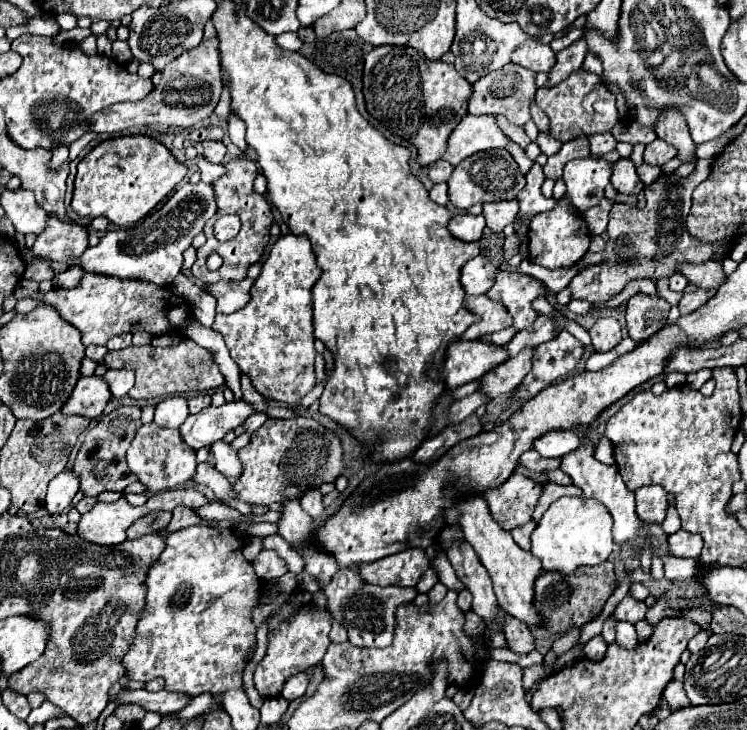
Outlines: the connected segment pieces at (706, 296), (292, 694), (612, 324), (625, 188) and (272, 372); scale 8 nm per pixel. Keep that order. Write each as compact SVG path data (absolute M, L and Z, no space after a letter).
M696 290L696 292L690 292L690 294L684 294L684 298L678 302L678 310L680 314L692 314L696 312L698 308L702 308L710 298L714 298L714 290Z
M304 672L294 674L294 676L290 676L290 678L286 680L284 690L282 690L282 698L286 698L288 702L292 702L294 698L298 698L298 696L302 696L302 694L306 692L306 686L308 686L306 674L304 674Z
M600 318L590 328L590 336L592 336L592 346L596 352L608 352L622 340L620 324L616 318Z
M620 158L612 164L610 184L622 194L640 194L640 190L644 188L642 180L636 174L636 166L630 158Z
M284 234L272 246L260 276L252 286L252 300L234 314L216 314L212 328L220 332L232 360L252 380L252 386L268 398L298 404L316 384L314 334L312 334L312 286L320 276L306 236Z

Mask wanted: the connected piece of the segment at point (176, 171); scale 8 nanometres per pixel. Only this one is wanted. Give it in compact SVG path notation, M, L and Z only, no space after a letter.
M120 136L100 142L78 164L72 210L82 218L108 218L118 228L144 218L162 202L186 176L186 166L178 164L166 146L148 136Z

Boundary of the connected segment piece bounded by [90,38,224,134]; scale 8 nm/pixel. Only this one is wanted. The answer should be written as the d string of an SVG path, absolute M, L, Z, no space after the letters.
M202 40L202 44L186 54L178 56L176 62L166 66L162 72L162 82L154 86L150 96L142 102L120 102L106 110L100 110L90 118L90 130L98 134L112 134L126 130L130 126L178 126L190 128L198 122L204 122L214 112L224 84L220 80L220 60L218 60L218 40Z

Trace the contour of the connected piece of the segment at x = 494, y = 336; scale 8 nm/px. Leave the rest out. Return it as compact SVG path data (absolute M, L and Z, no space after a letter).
M504 328L504 330L500 330L500 332L492 332L492 334L484 334L484 336L480 336L478 340L482 340L482 342L492 342L492 344L506 344L508 340L510 340L510 336L514 336L516 334L516 330L510 330L510 328Z

